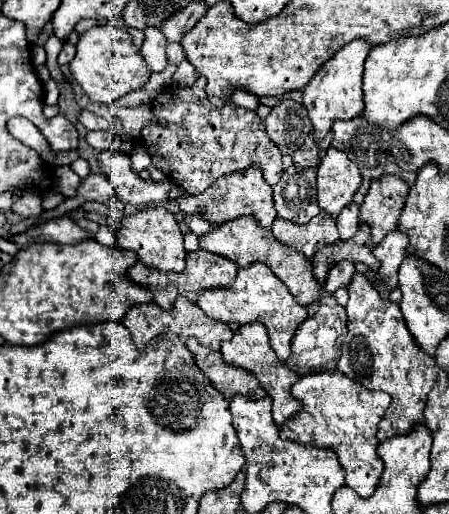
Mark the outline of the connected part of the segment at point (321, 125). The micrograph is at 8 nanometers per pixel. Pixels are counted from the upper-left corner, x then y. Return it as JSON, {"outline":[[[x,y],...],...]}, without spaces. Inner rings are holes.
{"outline":[[[355,40],[345,44],[325,66],[313,76],[313,80],[303,88],[303,106],[307,108],[309,120],[313,124],[313,140],[321,142],[331,130],[335,120],[351,120],[363,112],[363,64],[371,46],[365,40]]]}

